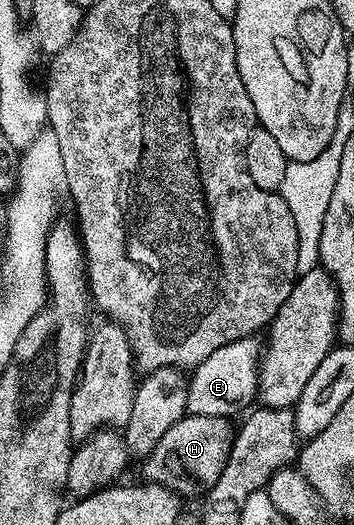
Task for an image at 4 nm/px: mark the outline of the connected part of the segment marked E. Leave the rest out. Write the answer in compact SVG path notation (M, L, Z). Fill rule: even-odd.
M259 337L234 340L210 352L202 364L191 371L188 378L187 413L194 416L218 416L231 419L239 410L247 411L257 401L260 388L260 355L262 342Z

